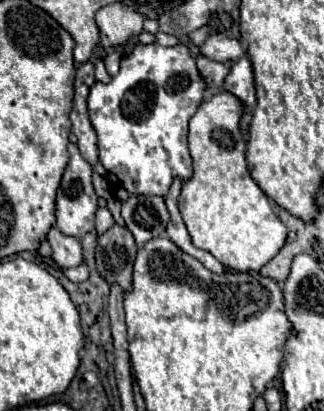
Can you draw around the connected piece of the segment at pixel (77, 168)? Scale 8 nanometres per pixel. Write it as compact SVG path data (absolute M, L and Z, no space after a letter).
M70 144L68 152L70 152L70 160L68 160L68 166L62 174L60 190L56 194L56 228L66 236L82 238L84 234L88 234L94 228L94 214L98 208L98 196L92 186L92 166L80 156L76 144Z

